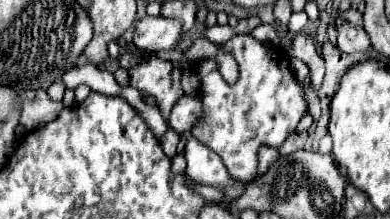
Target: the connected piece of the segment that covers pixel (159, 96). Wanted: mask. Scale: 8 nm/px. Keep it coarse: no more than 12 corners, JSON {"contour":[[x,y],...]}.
{"contour":[[150,57],[130,67],[130,85],[154,95],[164,119],[184,93],[174,65]]}

